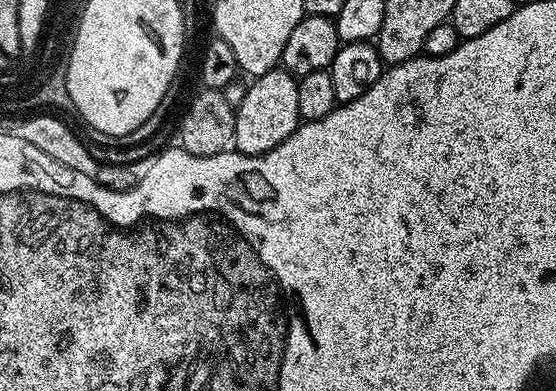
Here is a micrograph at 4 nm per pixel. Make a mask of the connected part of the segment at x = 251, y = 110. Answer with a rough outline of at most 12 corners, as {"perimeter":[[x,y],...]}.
{"perimeter":[[277,68],[247,83],[234,146],[265,154],[301,125],[298,78]]}

